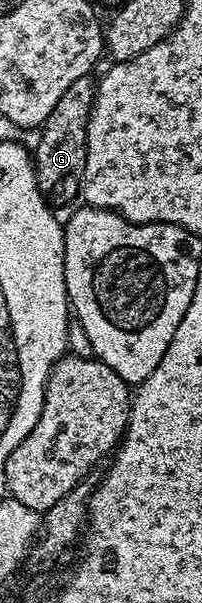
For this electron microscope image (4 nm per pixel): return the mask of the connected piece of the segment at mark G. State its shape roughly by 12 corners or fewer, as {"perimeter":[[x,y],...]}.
{"perimeter":[[97,84],[61,94],[33,148],[52,206],[78,201]]}

